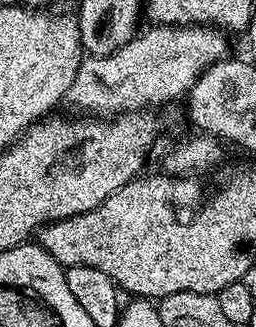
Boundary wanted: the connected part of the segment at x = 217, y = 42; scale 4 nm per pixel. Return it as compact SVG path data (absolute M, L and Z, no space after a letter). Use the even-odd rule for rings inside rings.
M189 24L152 26L149 29L149 32L141 31L133 36L129 44L114 54L81 59L74 86L70 86L66 97L67 103L81 108L84 111L81 113L95 114L100 118L148 110L156 106L152 104L166 104L179 96L181 99L206 69L229 55L229 37L219 28Z

